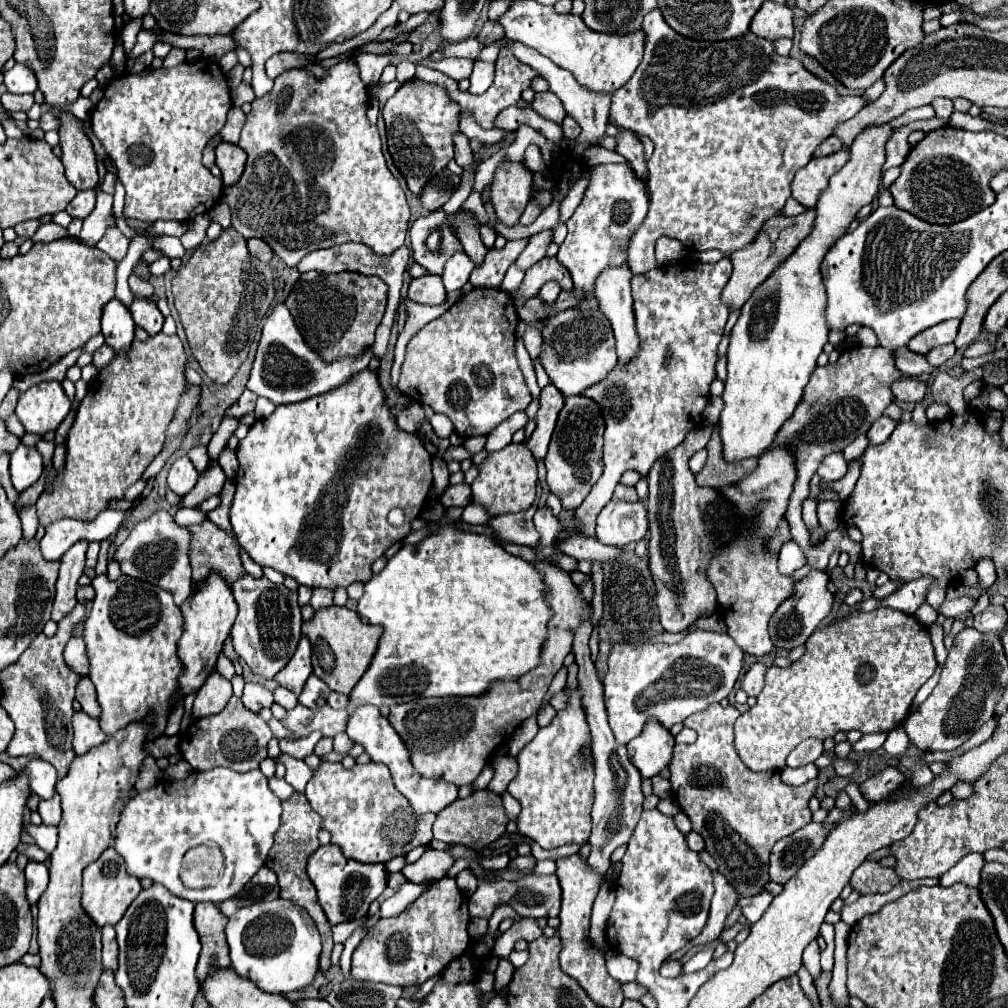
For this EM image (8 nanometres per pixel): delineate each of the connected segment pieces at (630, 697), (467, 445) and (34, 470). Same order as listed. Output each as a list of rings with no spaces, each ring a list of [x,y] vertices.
[[[693,631],[685,639],[673,645],[665,643],[647,643],[641,647],[619,645],[609,655],[609,671],[603,681],[605,687],[605,705],[609,713],[609,725],[615,733],[615,739],[627,745],[637,737],[649,717],[655,717],[661,725],[671,729],[675,723],[683,723],[689,715],[705,709],[711,703],[727,697],[739,677],[743,651],[727,633],[713,631]]]
[[[471,436],[466,437],[463,442],[463,447],[475,455],[485,448],[486,437],[485,436]]]
[[[19,445],[13,453],[11,453],[11,481],[15,485],[17,491],[23,491],[27,487],[31,487],[33,483],[39,481],[39,477],[43,475],[43,463],[41,463],[41,455],[37,453],[35,447],[27,447],[27,445]]]

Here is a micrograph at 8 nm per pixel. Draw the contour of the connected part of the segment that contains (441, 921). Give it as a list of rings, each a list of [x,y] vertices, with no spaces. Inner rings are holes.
[[[439,879],[429,891],[425,891],[417,901],[413,901],[401,915],[391,919],[379,919],[367,933],[367,937],[359,943],[359,947],[353,953],[351,961],[351,975],[357,981],[371,981],[371,983],[389,983],[389,985],[423,985],[427,979],[439,975],[453,959],[457,959],[461,953],[469,947],[469,911],[467,911],[467,899],[455,885],[455,879]]]

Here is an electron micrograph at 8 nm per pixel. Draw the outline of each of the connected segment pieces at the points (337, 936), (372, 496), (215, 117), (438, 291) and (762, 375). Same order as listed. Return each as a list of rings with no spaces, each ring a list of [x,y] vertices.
[[[367,916],[355,921],[346,921],[331,927],[334,943],[343,944],[347,938],[361,925]]]
[[[363,369],[361,373],[355,373],[347,383],[331,389],[329,393],[321,393],[315,395],[307,401],[299,401],[293,405],[279,405],[269,417],[265,419],[257,419],[251,427],[245,439],[239,441],[237,445],[237,461],[239,461],[239,471],[235,477],[235,485],[237,485],[237,493],[233,499],[233,507],[231,507],[231,525],[233,531],[237,535],[239,545],[249,553],[249,557],[265,567],[273,567],[283,575],[291,575],[297,583],[307,585],[307,587],[325,587],[325,589],[335,589],[335,587],[347,587],[355,581],[369,581],[371,579],[371,565],[375,559],[379,559],[395,541],[401,541],[403,537],[407,537],[407,533],[411,531],[411,521],[421,513],[421,509],[427,503],[429,497],[429,489],[433,483],[431,477],[431,459],[433,455],[427,451],[425,443],[415,435],[415,433],[407,433],[401,431],[397,427],[397,421],[391,413],[391,407],[387,405],[387,397],[385,391],[381,389],[379,383],[379,373],[373,369]]]
[[[211,59],[185,61],[171,69],[127,73],[105,87],[103,99],[91,113],[91,129],[101,141],[109,159],[115,163],[119,181],[127,191],[123,209],[125,217],[143,223],[153,223],[157,219],[173,219],[183,223],[207,213],[219,201],[223,183],[203,167],[201,155],[207,141],[225,125],[229,109],[231,95],[227,89],[227,79],[223,71],[219,73],[219,63]]]
[[[425,275],[411,281],[407,297],[425,305],[443,305],[447,301],[447,291],[443,287],[441,277]]]
[[[923,105],[909,109],[891,123],[869,127],[857,135],[849,149],[851,157],[847,165],[831,177],[829,187],[819,195],[819,203],[815,207],[817,217],[811,233],[743,305],[729,337],[727,381],[723,391],[725,409],[719,419],[723,455],[727,461],[761,455],[771,445],[783,421],[787,421],[787,417],[795,411],[803,389],[817,367],[817,357],[823,353],[829,333],[823,317],[825,287],[821,279],[821,261],[829,247],[847,233],[859,209],[869,205],[877,195],[889,133],[901,125],[933,117],[935,109],[931,105]]]

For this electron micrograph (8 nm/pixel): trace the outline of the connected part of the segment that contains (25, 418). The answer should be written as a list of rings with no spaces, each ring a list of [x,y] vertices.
[[[43,381],[19,395],[15,415],[27,433],[45,435],[59,427],[69,409],[71,401],[67,399],[61,383]]]

